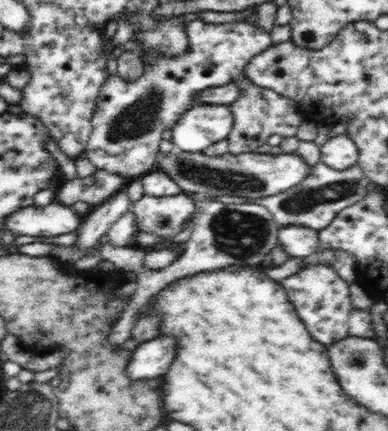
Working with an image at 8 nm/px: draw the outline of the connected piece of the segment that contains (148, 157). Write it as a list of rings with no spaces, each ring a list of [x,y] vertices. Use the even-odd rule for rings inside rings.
[[[197,19],[185,23],[185,31],[189,42],[189,49],[185,53],[166,57],[150,49],[147,53],[149,65],[143,64],[143,73],[136,80],[128,81],[114,73],[109,74],[101,84],[102,90],[91,118],[92,130],[85,150],[86,158],[96,170],[123,175],[129,179],[140,178],[141,175],[154,170],[160,157],[159,143],[163,140],[162,132],[172,129],[178,118],[182,118],[182,114],[194,106],[194,101],[202,92],[225,85],[242,76],[250,59],[273,45],[270,33],[246,21],[213,24]]]

